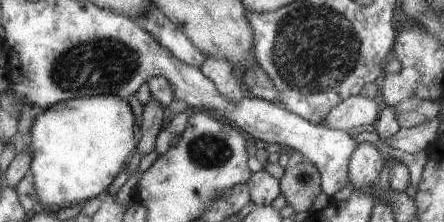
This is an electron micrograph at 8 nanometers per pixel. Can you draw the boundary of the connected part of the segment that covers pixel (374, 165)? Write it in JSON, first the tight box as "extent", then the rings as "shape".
{"extent":[347,141,383,188],"shape":[[[367,141],[357,143],[347,164],[348,182],[356,188],[373,186],[383,163],[378,151]]]}

